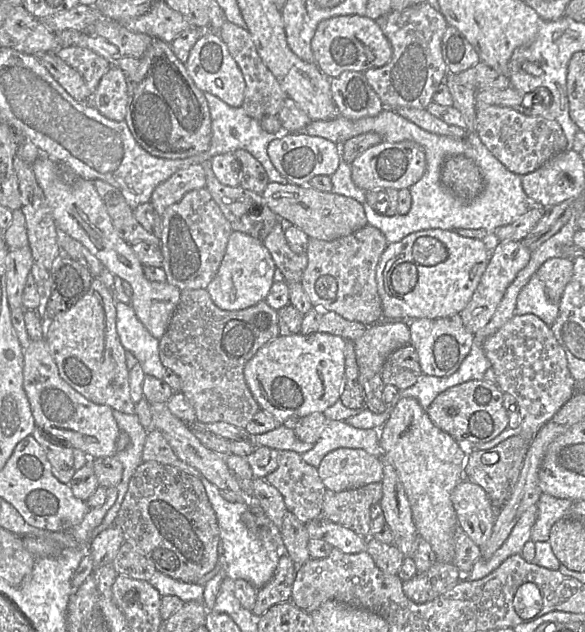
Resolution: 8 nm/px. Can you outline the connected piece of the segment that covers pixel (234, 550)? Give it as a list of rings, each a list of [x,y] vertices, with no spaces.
[[[205,477],[198,479],[205,487],[208,499],[216,514],[219,532],[219,562],[224,574],[233,580],[242,579],[256,589],[266,585],[274,575],[278,560],[282,552],[271,538],[269,526],[258,527],[257,532],[252,532],[242,521],[242,515],[248,511],[247,503],[243,501],[229,502],[221,495],[221,490]]]

